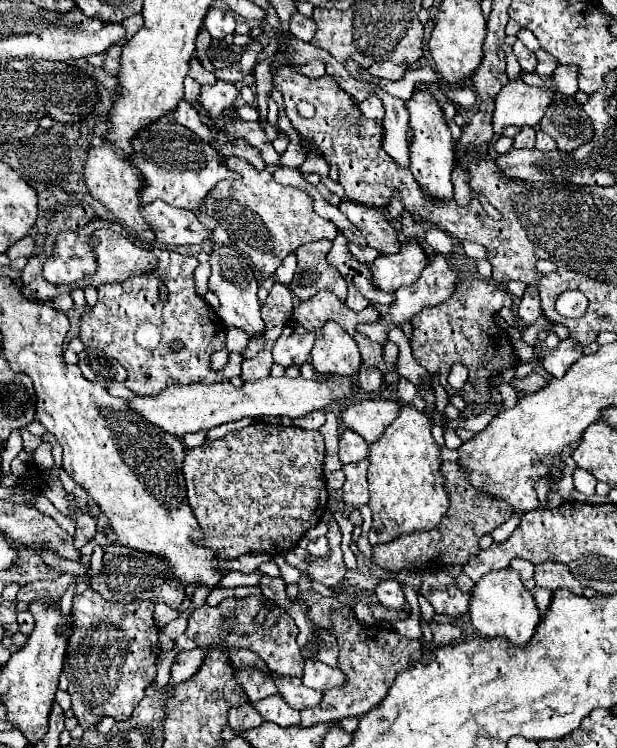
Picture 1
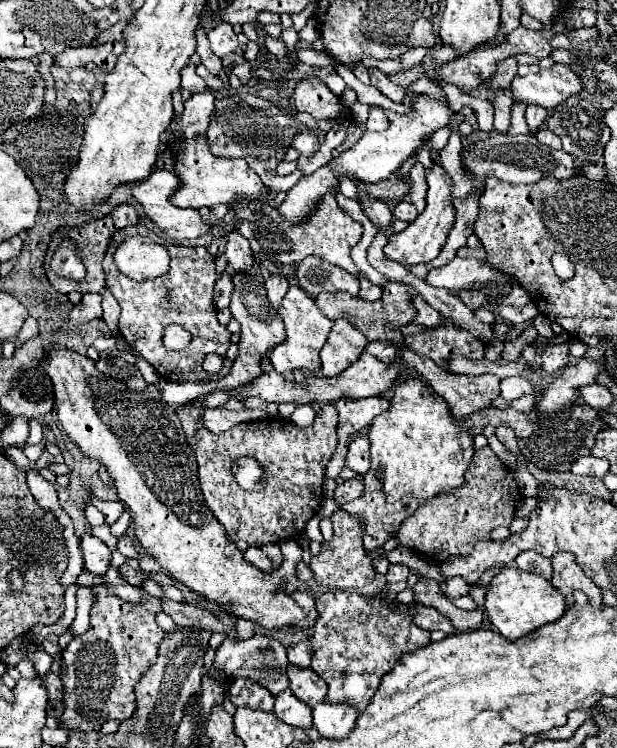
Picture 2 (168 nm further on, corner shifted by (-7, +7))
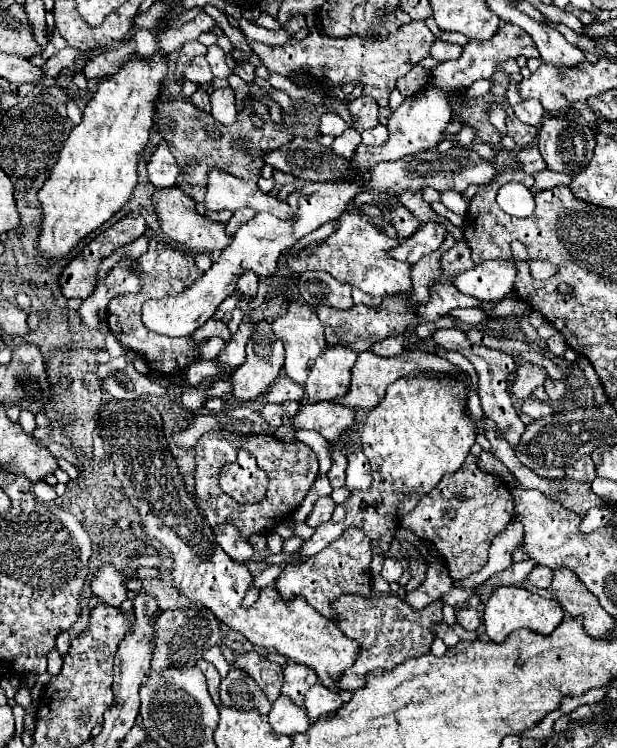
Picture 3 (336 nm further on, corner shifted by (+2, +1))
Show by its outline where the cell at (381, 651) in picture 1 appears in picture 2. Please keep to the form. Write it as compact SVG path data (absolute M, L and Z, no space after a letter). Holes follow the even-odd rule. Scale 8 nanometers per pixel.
M328 591L328 593L322 593L322 595L316 597L316 607L318 607L320 617L318 617L318 623L316 623L316 627L314 627L314 635L312 635L312 639L310 639L310 645L312 645L312 649L314 649L314 657L312 657L312 665L310 665L310 667L328 683L326 701L330 701L330 703L348 703L348 705L354 705L358 711L360 711L360 709L366 709L366 705L370 703L372 695L376 693L376 689L378 689L378 685L380 685L382 675L386 675L386 673L392 669L392 665L398 663L400 655L410 653L410 651L416 651L416 649L426 647L426 645L430 643L430 631L420 629L420 627L414 623L414 617L410 617L410 615L412 615L412 613L410 613L410 607L414 607L414 605L416 605L416 603L412 603L412 605L404 605L404 603L402 603L402 605L396 605L396 609L390 609L384 599L380 599L380 597L370 599L370 597L358 595L358 593L354 593L354 591Z

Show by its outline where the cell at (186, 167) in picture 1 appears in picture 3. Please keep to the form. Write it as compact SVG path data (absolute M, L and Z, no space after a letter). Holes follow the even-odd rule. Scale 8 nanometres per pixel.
M209 171L207 193L205 193L205 209L207 211L237 211L241 207L253 207L255 211L269 211L279 219L291 219L293 213L285 201L263 193L255 181L237 179L227 171Z

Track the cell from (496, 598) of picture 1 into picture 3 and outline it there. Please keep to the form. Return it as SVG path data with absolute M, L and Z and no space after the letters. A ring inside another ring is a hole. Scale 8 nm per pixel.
M513 585L497 587L491 593L489 601L485 603L485 611L483 611L483 623L485 623L487 637L497 643L501 643L509 633L517 631L519 627L527 627L531 631L549 635L561 621L563 621L563 609L559 607L557 601L545 599L525 587L513 587Z

